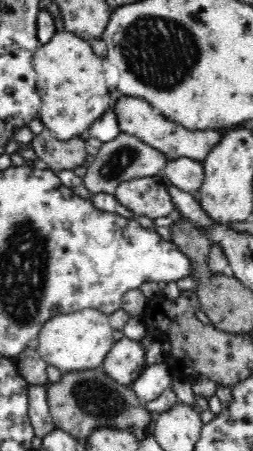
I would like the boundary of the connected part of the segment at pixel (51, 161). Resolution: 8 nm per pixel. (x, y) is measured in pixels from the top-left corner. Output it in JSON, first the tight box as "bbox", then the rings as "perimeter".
{"bbox":[29,128,88,172],"perimeter":[[[44,128],[42,132],[34,135],[30,143],[32,149],[29,155],[55,172],[73,170],[77,166],[86,165],[88,152],[84,147],[84,140],[79,136],[61,141],[50,129]]]}

